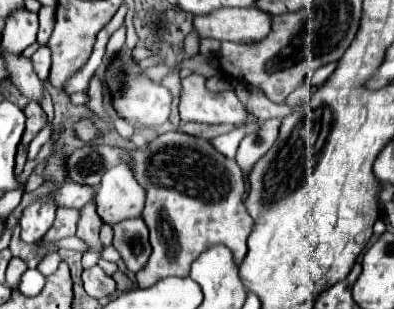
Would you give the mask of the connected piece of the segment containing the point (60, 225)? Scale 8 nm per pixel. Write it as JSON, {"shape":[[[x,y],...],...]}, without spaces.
{"shape":[[[61,206],[57,210],[57,216],[55,216],[55,222],[51,226],[51,230],[45,234],[45,250],[51,252],[51,250],[57,250],[55,246],[51,246],[53,240],[59,240],[59,238],[65,238],[65,236],[73,236],[75,234],[75,226],[79,222],[79,208],[71,210],[71,208],[65,208]]]}

